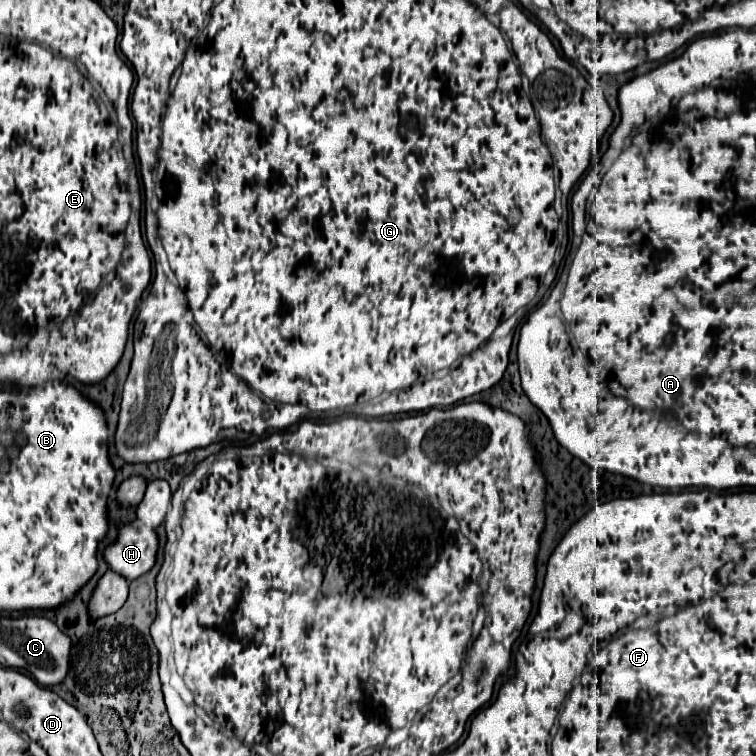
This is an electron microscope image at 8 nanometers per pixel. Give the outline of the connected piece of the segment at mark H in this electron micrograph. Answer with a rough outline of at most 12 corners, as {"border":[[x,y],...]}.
{"border":[[137,519],[103,551],[129,581],[155,563],[157,533]]}

